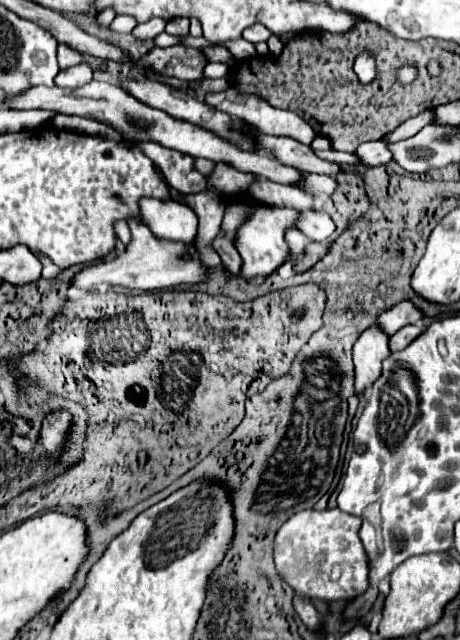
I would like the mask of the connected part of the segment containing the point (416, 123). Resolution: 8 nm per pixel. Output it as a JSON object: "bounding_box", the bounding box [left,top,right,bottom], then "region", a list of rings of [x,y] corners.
{"bounding_box":[384,109,434,143],"region":[[[428,109],[428,111],[424,111],[424,113],[418,113],[416,117],[404,121],[404,125],[400,125],[396,131],[388,133],[388,137],[384,137],[384,139],[390,141],[390,143],[408,139],[408,137],[416,135],[424,125],[430,125],[430,123],[434,123],[434,111],[432,111],[432,109]]]}

